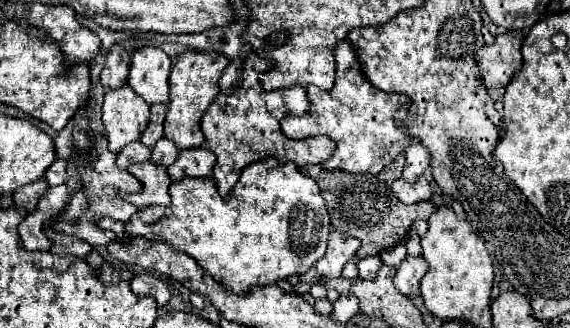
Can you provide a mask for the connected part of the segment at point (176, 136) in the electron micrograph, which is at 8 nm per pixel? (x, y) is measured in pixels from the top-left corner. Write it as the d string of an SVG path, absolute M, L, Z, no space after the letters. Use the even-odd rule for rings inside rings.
M184 52L176 58L176 64L170 72L170 104L164 122L164 136L172 140L178 150L202 146L204 134L200 130L200 118L220 92L218 78L226 66L228 58L214 52Z

